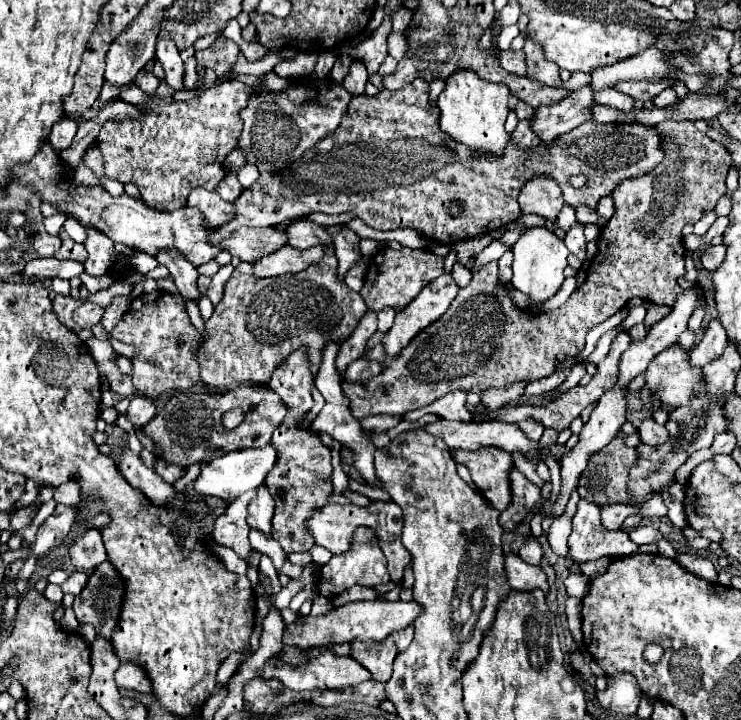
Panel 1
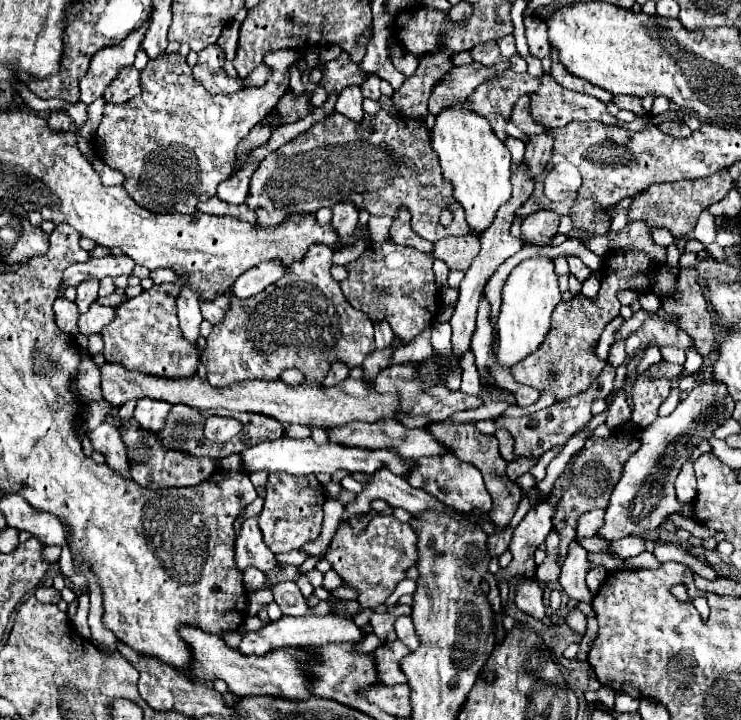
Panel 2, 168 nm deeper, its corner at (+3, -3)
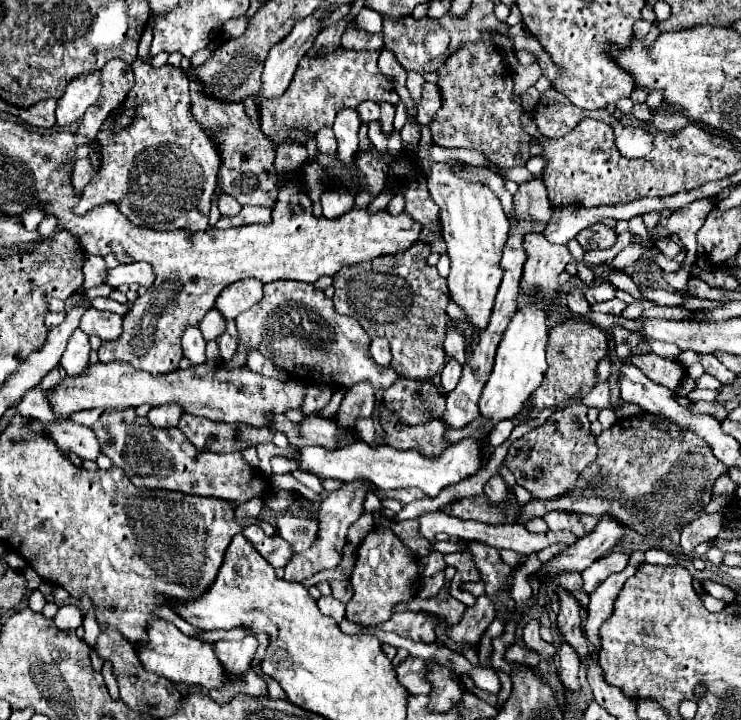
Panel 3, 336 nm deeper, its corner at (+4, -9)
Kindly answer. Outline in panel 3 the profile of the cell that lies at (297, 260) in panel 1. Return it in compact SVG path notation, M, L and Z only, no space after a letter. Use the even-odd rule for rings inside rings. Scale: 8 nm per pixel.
M238 280L226 286L216 298L214 308L222 314L224 320L234 320L240 312L252 308L262 298L262 282L260 280Z

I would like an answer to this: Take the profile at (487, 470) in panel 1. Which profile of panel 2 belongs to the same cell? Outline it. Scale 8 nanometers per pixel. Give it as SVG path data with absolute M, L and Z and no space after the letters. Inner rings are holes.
M453 454L419 458L417 468L409 476L409 484L413 484L413 488L421 488L425 492L431 492L431 496L441 500L443 504L449 504L451 508L465 512L465 514L469 514L473 508L481 508L481 510L489 512L489 508L493 506L493 498L491 498L489 490L485 488L481 472L473 464L461 462Z

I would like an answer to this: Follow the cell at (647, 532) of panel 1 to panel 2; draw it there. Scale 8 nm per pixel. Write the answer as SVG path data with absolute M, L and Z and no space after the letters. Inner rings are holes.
M625 536L621 540L615 540L611 546L613 546L613 552L619 554L619 558L623 560L645 552L645 540L641 536Z

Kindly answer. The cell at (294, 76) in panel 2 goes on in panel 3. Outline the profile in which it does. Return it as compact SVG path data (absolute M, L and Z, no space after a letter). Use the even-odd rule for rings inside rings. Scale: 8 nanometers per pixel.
M220 194L220 196L218 196L218 210L220 210L222 216L232 218L232 216L236 216L236 214L240 212L240 208L242 208L242 206L240 206L234 198L228 198L226 194Z

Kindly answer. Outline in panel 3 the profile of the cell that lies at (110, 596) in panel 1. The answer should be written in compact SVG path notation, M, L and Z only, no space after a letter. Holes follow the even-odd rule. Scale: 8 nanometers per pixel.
M64 604L58 608L58 614L54 616L54 624L60 630L76 630L82 624L82 612L74 604Z

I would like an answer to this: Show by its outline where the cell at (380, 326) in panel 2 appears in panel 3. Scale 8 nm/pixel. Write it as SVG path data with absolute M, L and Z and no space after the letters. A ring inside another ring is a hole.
M374 338L372 340L370 354L376 360L376 364L380 364L380 366L390 366L390 362L392 362L392 354L390 354L388 342L384 338Z

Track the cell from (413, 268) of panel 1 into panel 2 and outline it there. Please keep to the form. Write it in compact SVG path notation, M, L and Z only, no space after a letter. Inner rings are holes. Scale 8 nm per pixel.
M393 240L367 246L365 254L347 264L349 276L341 282L345 298L353 308L371 316L371 320L387 320L403 342L413 340L437 314L439 290L433 276L433 260L411 246L399 246Z

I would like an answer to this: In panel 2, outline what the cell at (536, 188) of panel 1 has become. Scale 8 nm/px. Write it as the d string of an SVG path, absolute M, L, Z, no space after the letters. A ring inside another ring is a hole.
M537 210L523 218L521 222L521 238L531 244L547 244L555 234L559 226L559 214L551 210Z

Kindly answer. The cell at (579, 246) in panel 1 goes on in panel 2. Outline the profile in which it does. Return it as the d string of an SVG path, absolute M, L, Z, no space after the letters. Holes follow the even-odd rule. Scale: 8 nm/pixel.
M567 256L567 262L569 262L569 272L575 274L581 282L591 274L591 270L577 256Z

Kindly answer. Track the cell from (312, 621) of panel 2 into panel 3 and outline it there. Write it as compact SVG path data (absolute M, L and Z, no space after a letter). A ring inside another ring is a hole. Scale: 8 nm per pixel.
M246 636L242 640L218 640L214 642L216 658L224 666L228 674L244 674L254 658L254 652L258 648L258 640L252 636Z

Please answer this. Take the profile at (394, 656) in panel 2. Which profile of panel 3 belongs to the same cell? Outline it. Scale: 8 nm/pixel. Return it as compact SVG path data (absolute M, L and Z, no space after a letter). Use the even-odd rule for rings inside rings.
M408 658L404 664L400 664L396 668L396 674L400 678L400 682L404 682L404 686L408 688L410 694L430 694L432 688L426 682L426 664L422 664L418 658Z

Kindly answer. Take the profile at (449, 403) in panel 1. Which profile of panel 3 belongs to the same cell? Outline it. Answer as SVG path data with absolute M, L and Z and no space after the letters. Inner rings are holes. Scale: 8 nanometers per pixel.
M503 420L498 423L495 429L488 436L489 444L494 448L501 445L509 438L514 428L515 425L511 420Z

